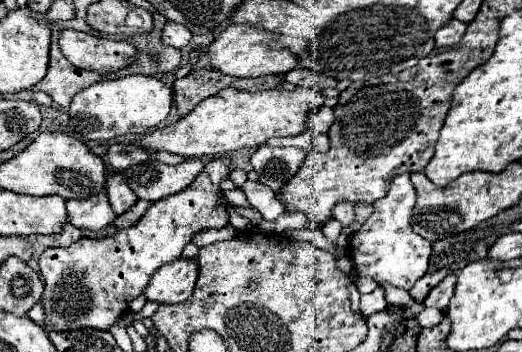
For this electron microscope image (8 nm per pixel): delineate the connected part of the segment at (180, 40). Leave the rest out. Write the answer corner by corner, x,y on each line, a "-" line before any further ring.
167,22
165,28
163,28
163,42
167,46
175,46
175,48
183,48
189,44
191,40
191,30
185,28
183,24
177,24
177,22

